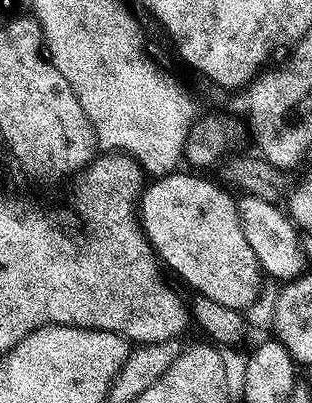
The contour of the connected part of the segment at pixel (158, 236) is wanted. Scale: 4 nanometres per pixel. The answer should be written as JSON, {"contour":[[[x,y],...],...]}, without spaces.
{"contour":[[[177,170],[168,173],[167,176],[161,176],[151,181],[152,185],[145,187],[138,197],[138,221],[140,229],[144,232],[144,237],[152,244],[152,251],[156,253],[161,265],[165,269],[173,268],[186,283],[192,287],[193,293],[200,293],[206,298],[212,298],[214,302],[218,302],[221,306],[234,308],[237,310],[247,310],[256,298],[259,296],[260,287],[262,285],[262,273],[260,271],[260,263],[258,258],[254,258],[254,250],[250,250],[250,242],[246,242],[246,234],[242,234],[242,222],[238,218],[238,210],[236,209],[236,200],[224,188],[219,188],[212,180],[207,180],[207,175],[193,174],[188,170]]]}

